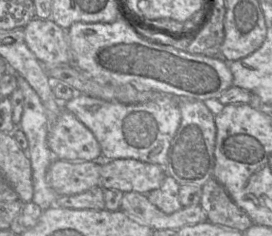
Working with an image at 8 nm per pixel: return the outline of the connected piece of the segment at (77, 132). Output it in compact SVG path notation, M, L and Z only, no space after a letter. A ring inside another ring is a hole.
M63 108L49 127L47 143L55 159L101 161L102 150L92 131L73 113Z

